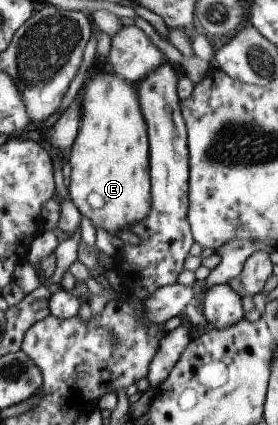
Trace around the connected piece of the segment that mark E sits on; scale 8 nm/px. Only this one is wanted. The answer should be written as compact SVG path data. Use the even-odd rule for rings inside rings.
M89 73L84 81L79 128L65 161L71 166L68 195L80 215L89 219L91 224L113 235L119 229L127 230L129 225L141 221L149 213L148 136L145 119L137 101L135 85L117 79L106 73Z

